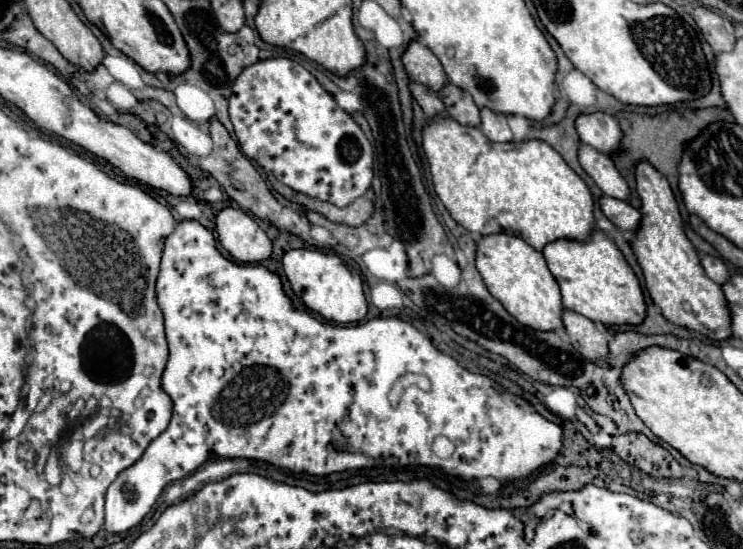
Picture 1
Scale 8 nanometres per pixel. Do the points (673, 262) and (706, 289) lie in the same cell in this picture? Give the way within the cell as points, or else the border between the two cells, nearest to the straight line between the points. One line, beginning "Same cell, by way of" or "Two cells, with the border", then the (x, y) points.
Same cell, by way of (681, 258)

